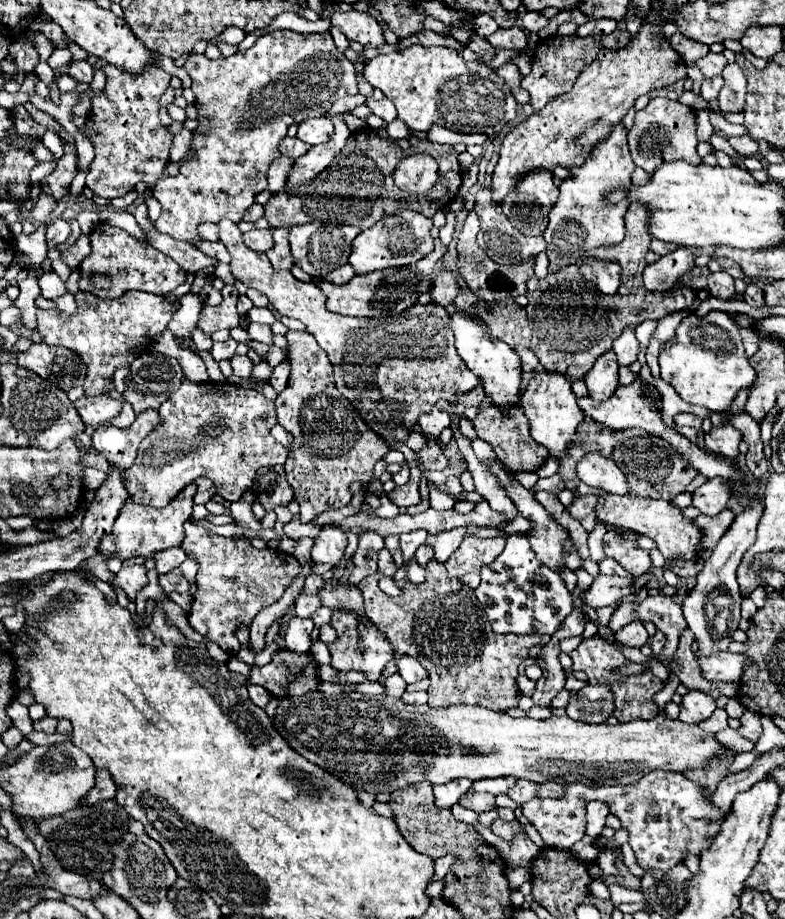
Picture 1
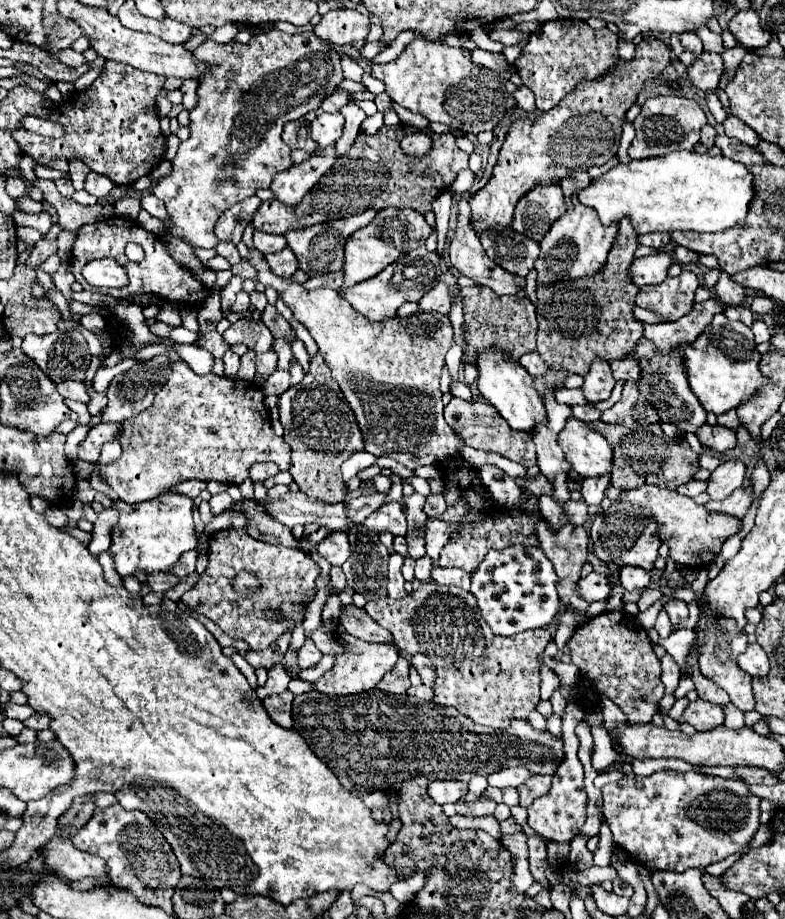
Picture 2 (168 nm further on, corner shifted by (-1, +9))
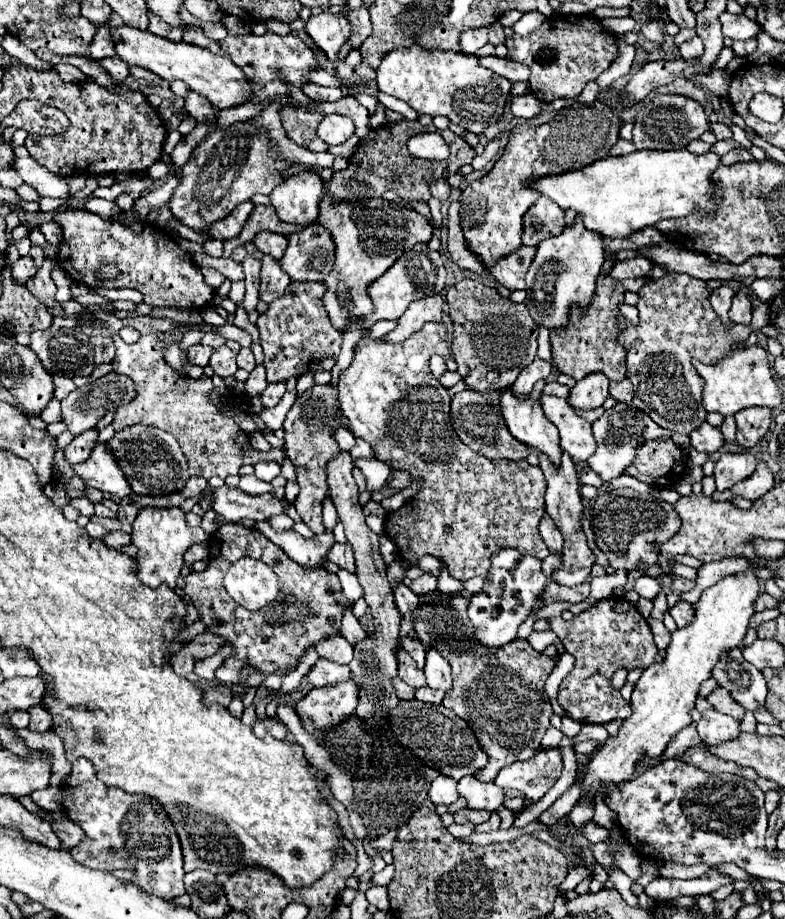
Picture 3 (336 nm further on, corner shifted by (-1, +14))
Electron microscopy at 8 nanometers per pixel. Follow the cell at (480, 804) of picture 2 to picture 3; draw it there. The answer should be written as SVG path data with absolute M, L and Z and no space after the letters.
M463 808L459 812L455 812L455 822L457 824L483 824L487 822L491 816L491 812L483 810L483 812L475 812L471 808Z

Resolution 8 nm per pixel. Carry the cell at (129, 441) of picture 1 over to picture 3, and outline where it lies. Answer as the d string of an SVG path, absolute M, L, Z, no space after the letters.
M93 428L93 430L87 430L87 432L75 436L73 442L65 446L65 458L67 458L67 462L77 464L77 462L87 460L87 456L93 450L93 446L97 444L97 434L99 434L99 430Z

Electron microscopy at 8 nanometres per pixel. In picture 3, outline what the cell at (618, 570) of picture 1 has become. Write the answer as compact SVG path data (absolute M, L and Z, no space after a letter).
M641 574L641 576L637 576L635 582L633 582L633 590L635 590L639 596L643 596L643 598L653 600L653 598L661 592L661 584L659 584L659 580L655 580L655 578L647 576L647 574Z

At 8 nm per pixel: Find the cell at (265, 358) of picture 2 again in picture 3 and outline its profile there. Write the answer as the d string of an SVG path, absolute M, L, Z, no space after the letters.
M261 364L255 366L255 370L251 372L249 380L245 382L245 394L249 396L259 396L267 386L267 378L265 378L265 368Z

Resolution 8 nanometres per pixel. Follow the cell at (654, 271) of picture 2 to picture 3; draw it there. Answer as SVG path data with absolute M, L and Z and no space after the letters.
M635 256L631 260L623 260L623 262L615 262L615 266L611 268L611 276L617 280L625 280L625 278L645 278L653 268L651 260L645 260L645 256Z

